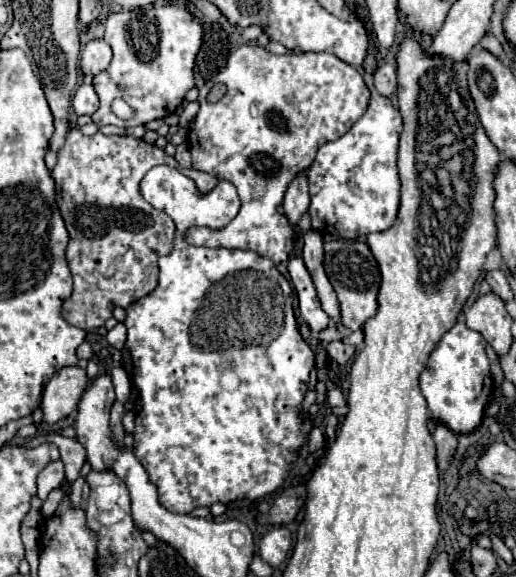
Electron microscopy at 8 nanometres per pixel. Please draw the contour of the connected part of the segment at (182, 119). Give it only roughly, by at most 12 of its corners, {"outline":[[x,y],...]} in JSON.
{"outline":[[197,101],[186,103],[179,126],[189,126],[198,111]]}

